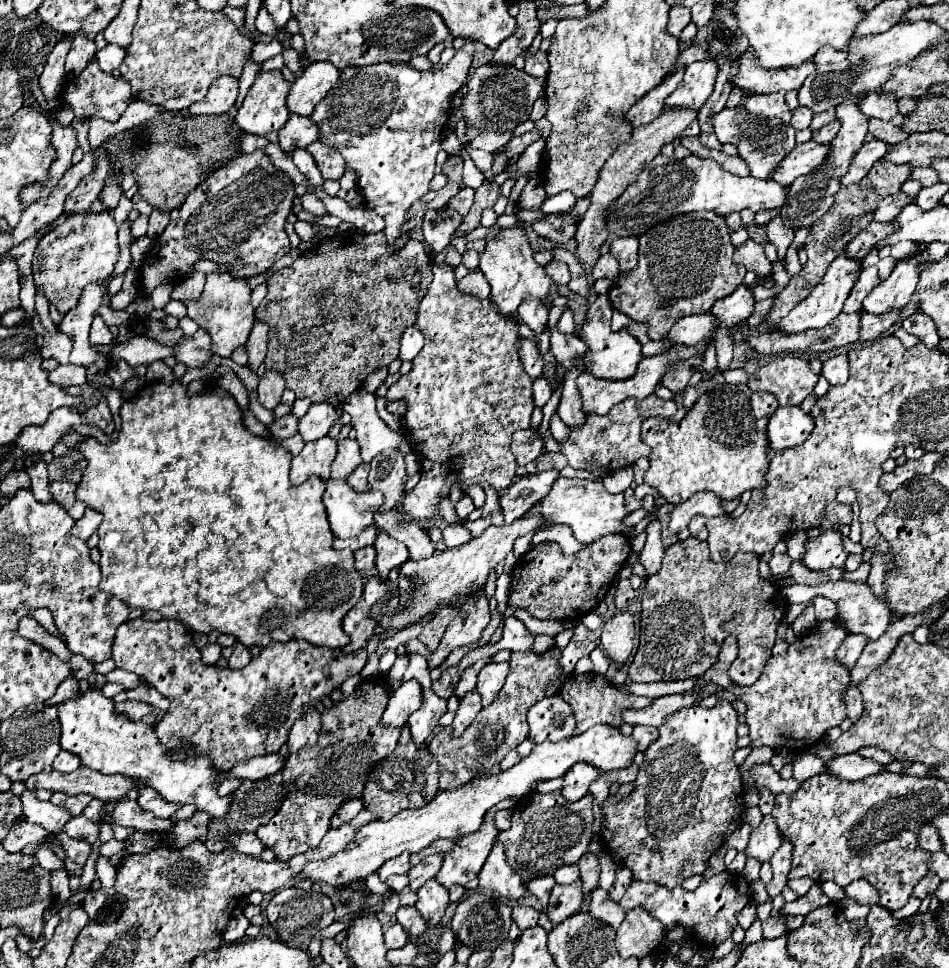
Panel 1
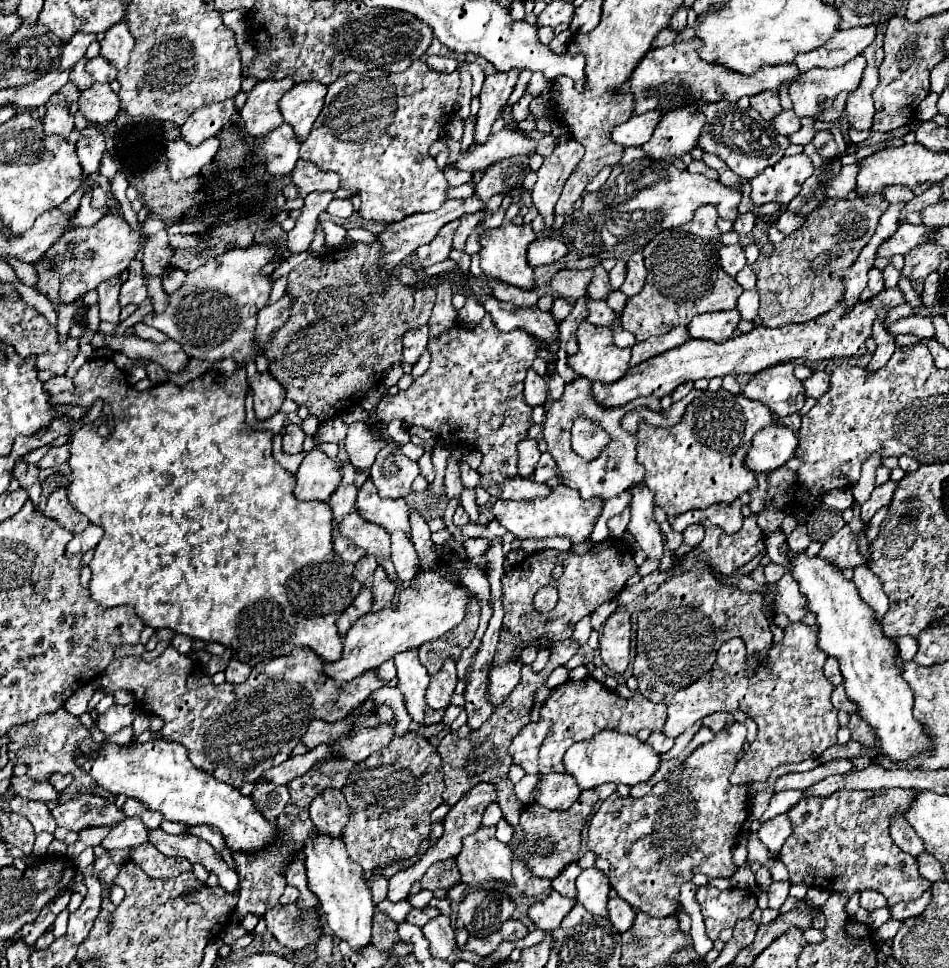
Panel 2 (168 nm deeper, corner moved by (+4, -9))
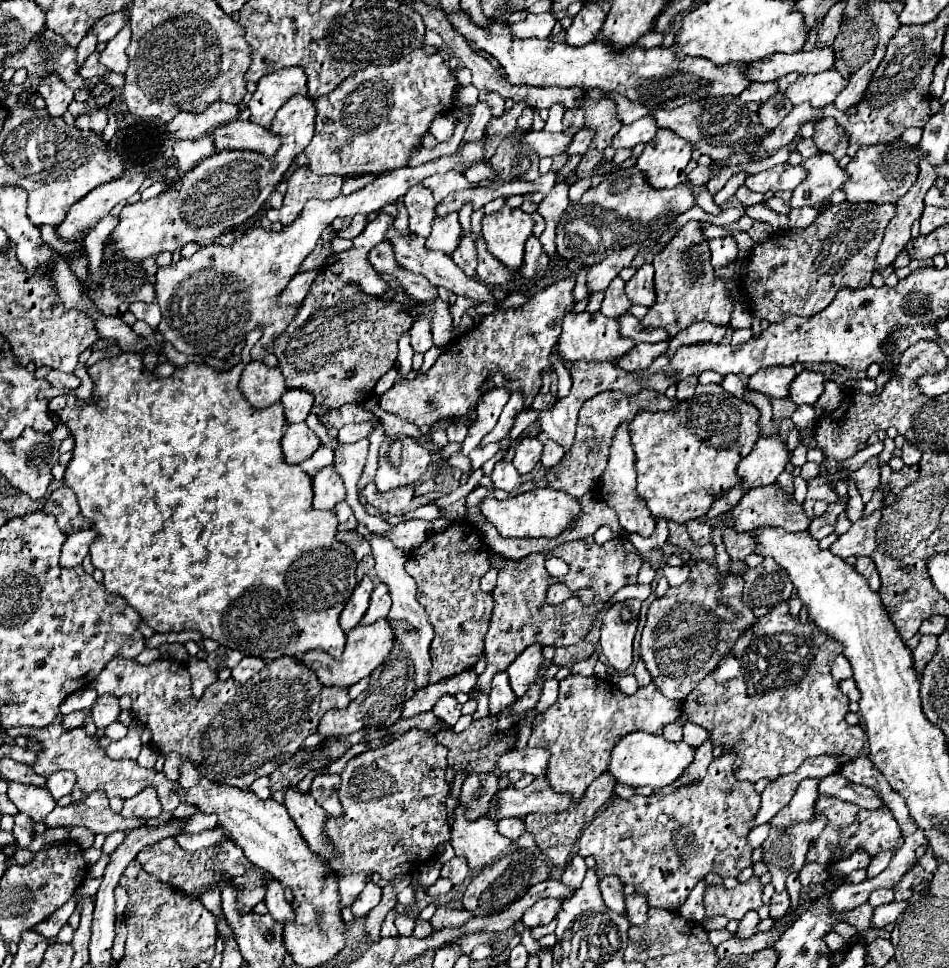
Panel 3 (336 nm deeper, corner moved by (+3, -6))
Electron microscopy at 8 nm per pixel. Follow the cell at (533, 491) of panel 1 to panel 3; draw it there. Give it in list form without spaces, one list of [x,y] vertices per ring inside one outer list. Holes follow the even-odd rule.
[[[497,461],[491,479],[497,489],[505,489],[505,491],[513,491],[515,487],[521,485],[521,475],[517,473],[511,461]]]

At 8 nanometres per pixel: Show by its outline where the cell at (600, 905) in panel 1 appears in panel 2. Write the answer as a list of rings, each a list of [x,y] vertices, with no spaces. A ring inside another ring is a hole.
[[[614,896],[608,900],[608,920],[618,932],[626,932],[632,926],[632,920],[636,916],[636,910],[620,896]]]

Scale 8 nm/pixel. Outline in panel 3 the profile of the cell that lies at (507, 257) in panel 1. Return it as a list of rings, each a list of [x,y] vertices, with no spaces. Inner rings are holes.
[[[503,205],[501,211],[485,215],[481,225],[491,255],[495,255],[505,267],[517,271],[523,261],[525,241],[531,237],[531,215],[523,213],[519,207],[511,209],[509,205]]]

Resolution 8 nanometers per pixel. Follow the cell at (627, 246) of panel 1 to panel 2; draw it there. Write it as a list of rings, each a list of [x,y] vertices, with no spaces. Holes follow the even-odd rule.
[[[636,252],[626,260],[626,280],[620,286],[620,292],[624,292],[626,296],[634,296],[644,286],[644,278],[646,278],[644,260],[642,260],[642,254]]]

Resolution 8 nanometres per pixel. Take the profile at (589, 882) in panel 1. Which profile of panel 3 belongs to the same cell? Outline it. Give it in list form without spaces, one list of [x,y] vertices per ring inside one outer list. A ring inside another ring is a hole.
[[[605,877],[599,883],[603,901],[609,909],[613,909],[619,915],[625,915],[625,893],[623,893],[623,883],[617,877]]]

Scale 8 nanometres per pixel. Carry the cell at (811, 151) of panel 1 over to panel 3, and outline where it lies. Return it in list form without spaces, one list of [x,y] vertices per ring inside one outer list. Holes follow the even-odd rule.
[[[789,163],[783,165],[775,165],[763,173],[755,173],[749,175],[745,179],[745,187],[749,187],[751,191],[759,191],[759,193],[767,193],[767,191],[793,191],[799,183],[803,183],[807,177],[805,169],[801,165],[793,167]]]

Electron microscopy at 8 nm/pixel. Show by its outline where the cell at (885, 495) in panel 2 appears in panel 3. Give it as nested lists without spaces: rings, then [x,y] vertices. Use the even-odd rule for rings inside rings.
[[[875,511],[871,517],[863,517],[857,523],[851,525],[851,529],[841,535],[833,545],[831,551],[837,553],[839,557],[861,557],[861,555],[871,555],[877,547],[875,543],[875,529],[881,519],[881,511]]]

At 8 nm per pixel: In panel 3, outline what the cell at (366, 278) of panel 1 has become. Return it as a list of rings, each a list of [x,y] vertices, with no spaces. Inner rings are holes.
[[[327,267],[321,269],[313,281],[309,295],[301,303],[297,317],[291,321],[289,329],[277,339],[275,355],[279,359],[279,369],[285,377],[289,389],[309,389],[317,393],[317,413],[321,409],[337,409],[345,403],[363,403],[373,395],[375,383],[395,365],[397,359],[397,341],[405,331],[411,329],[413,317],[401,309],[399,303],[387,303],[379,297],[369,297],[357,289],[357,285],[345,285],[335,273],[329,273]]]

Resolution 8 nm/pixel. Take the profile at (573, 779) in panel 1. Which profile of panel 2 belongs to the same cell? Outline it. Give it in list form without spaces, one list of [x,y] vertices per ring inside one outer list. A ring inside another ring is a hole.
[[[544,774],[540,776],[534,800],[548,810],[568,810],[580,796],[576,780],[568,774]]]

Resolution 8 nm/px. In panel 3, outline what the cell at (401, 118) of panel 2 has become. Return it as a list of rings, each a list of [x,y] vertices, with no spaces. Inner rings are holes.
[[[415,49],[413,53],[401,57],[399,61],[393,61],[389,65],[369,65],[363,71],[353,73],[349,81],[343,81],[327,93],[325,97],[313,99],[315,103],[315,135],[311,143],[305,149],[305,155],[309,159],[309,169],[317,175],[339,175],[339,177],[351,177],[351,175],[381,175],[385,171],[393,171],[399,167],[405,167],[407,157],[411,151],[415,151],[425,133],[429,131],[429,125],[433,117],[441,111],[453,109],[455,93],[457,93],[457,77],[453,69],[447,65],[447,61],[435,53],[429,55],[425,49]]]

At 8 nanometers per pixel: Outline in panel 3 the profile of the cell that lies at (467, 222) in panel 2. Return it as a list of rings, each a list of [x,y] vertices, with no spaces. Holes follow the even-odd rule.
[[[471,235],[463,237],[461,245],[455,249],[455,253],[451,255],[455,265],[463,269],[465,275],[475,277],[475,269],[477,269],[477,251],[475,251],[475,243],[471,239]]]

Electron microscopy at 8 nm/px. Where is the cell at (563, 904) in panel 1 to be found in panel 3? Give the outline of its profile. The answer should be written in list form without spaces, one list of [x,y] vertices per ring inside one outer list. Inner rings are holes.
[[[541,899],[541,901],[537,901],[533,907],[529,907],[523,913],[521,921],[529,929],[539,927],[539,925],[549,925],[555,919],[555,915],[559,913],[559,909],[561,909],[561,901],[559,899]]]

